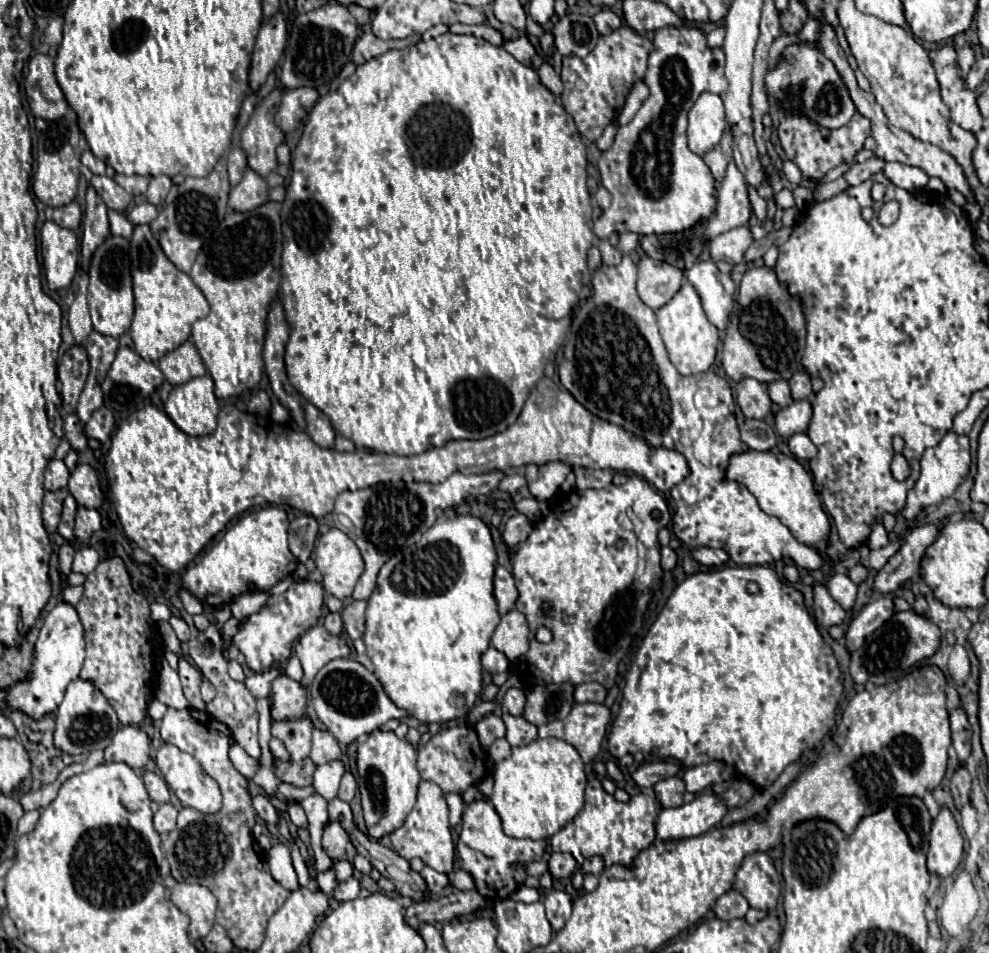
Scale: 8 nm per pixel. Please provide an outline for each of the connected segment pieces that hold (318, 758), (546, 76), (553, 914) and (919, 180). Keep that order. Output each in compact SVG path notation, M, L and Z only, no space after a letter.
M314 730L312 732L312 754L310 754L310 760L316 764L316 766L322 766L322 764L328 764L332 760L340 760L342 758L342 750L338 746L338 740L324 732L324 730Z
M546 60L542 62L542 66L540 66L536 72L538 72L538 76L540 76L540 82L542 82L552 94L556 94L556 96L562 94L562 90L564 90L562 80L560 80L560 76L556 74L556 70L554 70Z
M552 890L544 898L544 906L546 906L546 918L552 924L552 930L558 932L572 914L572 898L570 898L570 894L564 892L564 890Z
M888 162L884 166L884 174L888 176L890 182L894 182L896 186L900 186L908 192L922 190L928 184L928 174L924 174L924 170L920 170L916 166L906 166L900 162Z

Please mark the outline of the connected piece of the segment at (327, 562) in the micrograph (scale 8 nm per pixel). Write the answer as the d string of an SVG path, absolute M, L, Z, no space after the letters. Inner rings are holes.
M330 528L318 538L316 566L322 572L322 586L328 594L346 600L364 570L364 560L358 546L338 528Z

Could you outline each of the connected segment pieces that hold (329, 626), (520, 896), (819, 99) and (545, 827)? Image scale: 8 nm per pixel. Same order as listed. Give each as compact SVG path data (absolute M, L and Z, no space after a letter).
M328 614L324 620L324 626L330 634L342 634L342 618L340 614Z
M520 886L510 898L512 898L512 900L520 900L520 902L536 902L536 900L540 900L540 892L538 892L536 888Z
M806 42L786 46L780 60L766 72L766 92L774 100L778 110L788 110L792 106L792 96L798 96L798 88L800 88L802 114L810 122L826 130L836 130L848 124L856 114L856 106L848 96L848 90L840 80L840 74L836 72L834 64L820 50L812 48Z
M538 738L526 746L512 748L510 758L496 764L490 802L502 820L504 834L538 840L556 834L582 810L584 788L584 762L576 748L558 738Z

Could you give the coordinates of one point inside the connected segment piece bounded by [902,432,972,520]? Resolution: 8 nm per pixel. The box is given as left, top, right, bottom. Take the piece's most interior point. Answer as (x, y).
(943, 467)

